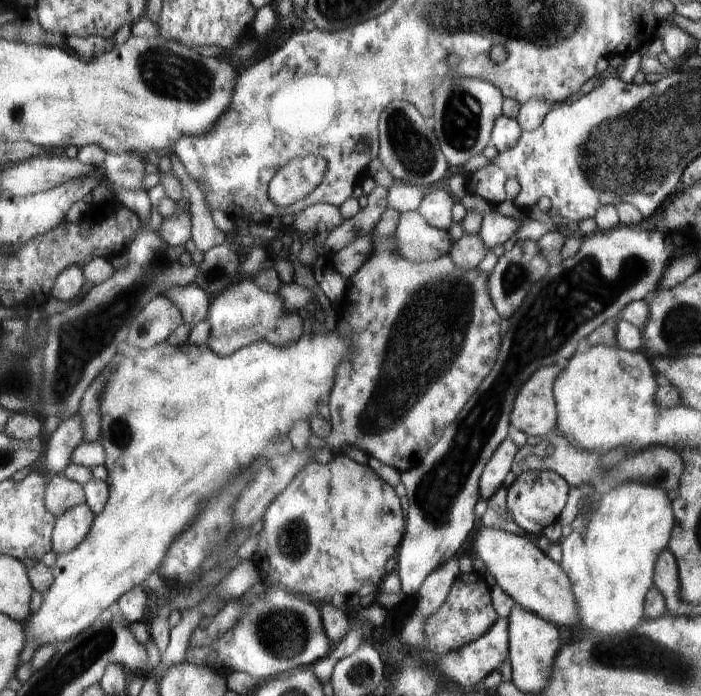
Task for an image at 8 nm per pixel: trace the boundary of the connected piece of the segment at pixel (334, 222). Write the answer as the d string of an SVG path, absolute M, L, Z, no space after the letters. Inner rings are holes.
M317 203L295 216L294 229L298 232L331 232L342 224L343 218L339 208L330 204Z

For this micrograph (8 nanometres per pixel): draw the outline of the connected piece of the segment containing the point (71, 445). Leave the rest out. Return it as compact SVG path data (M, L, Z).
M80 415L62 421L59 428L50 436L46 448L45 465L47 472L58 476L72 464L74 452L85 442L84 420Z

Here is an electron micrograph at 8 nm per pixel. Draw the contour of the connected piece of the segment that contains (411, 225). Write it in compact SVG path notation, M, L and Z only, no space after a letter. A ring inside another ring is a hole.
M417 210L414 212L404 212L400 214L400 220L396 228L396 246L398 254L410 262L434 261L449 255L453 242L449 238L449 232L434 228L434 225L428 224L422 214Z

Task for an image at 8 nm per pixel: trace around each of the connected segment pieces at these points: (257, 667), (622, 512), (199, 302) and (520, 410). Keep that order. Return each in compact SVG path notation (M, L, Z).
M278 584L268 588L270 590L262 598L252 598L250 606L248 600L242 600L245 608L243 616L221 638L208 646L189 647L184 656L185 662L211 667L223 675L243 672L256 679L266 679L326 659L331 650L330 640L318 608L312 602L306 602L306 597L287 591Z
M628 480L618 488L597 496L592 520L588 522L586 531L572 532L568 538L562 538L562 560L559 565L569 576L570 586L580 623L594 633L616 635L633 631L640 618L644 616L645 599L653 588L654 568L657 567L660 552L669 549L670 532L674 529L674 513L672 501L667 496L666 488L654 488L642 482Z
M186 284L186 286L170 286L166 292L162 292L172 304L181 310L184 323L192 329L196 324L206 319L208 315L209 300L204 290L198 284Z
M556 363L540 367L514 400L510 424L529 436L549 435L557 427L557 404L553 388L562 369Z

